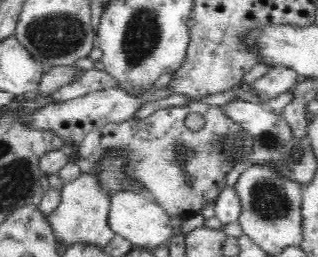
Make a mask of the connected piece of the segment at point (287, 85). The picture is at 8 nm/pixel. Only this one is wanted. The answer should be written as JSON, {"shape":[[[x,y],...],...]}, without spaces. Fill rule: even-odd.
{"shape":[[[275,64],[269,73],[265,73],[261,79],[255,81],[254,93],[261,99],[271,99],[280,93],[290,91],[299,78],[295,69],[285,64]]]}

